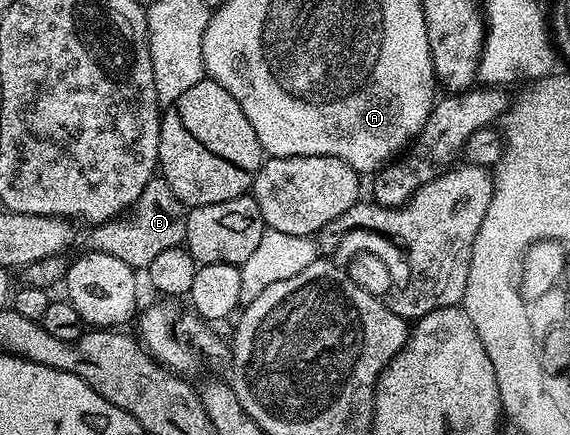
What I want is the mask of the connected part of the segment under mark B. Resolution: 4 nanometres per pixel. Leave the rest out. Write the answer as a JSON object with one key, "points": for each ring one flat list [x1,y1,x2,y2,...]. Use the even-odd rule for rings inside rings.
{"points":[[156,175,151,178,145,191,141,191,139,200,130,215,107,221,90,230,90,248,96,253,114,255,131,269,146,271,149,263,153,263,153,258,161,255,161,251,169,251,169,247,184,244,187,214,188,210,179,202,177,195,173,195,169,183,164,181,162,176]]}

